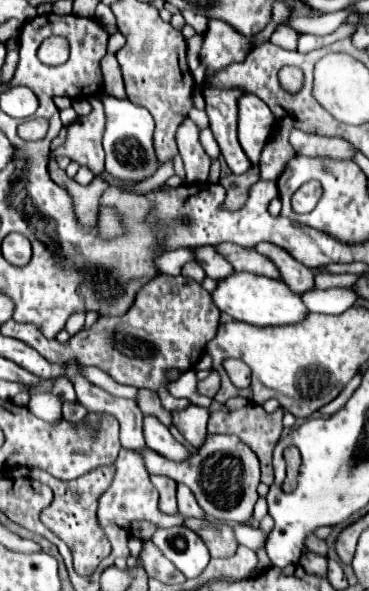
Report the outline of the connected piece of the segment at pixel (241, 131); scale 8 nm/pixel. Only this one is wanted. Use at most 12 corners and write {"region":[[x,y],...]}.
{"region":[[260,97],[238,99],[238,139],[254,165],[274,131]]}

